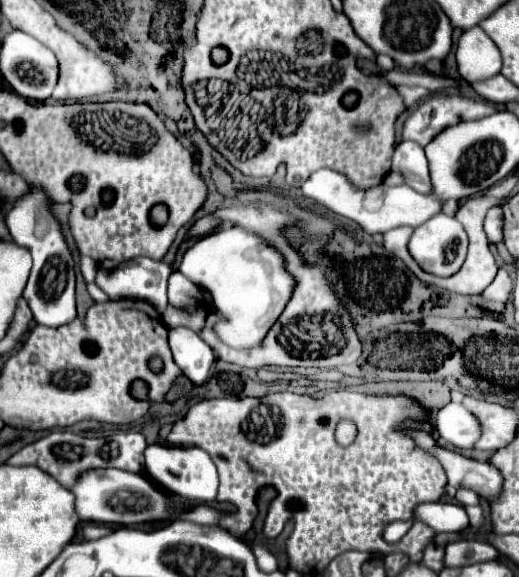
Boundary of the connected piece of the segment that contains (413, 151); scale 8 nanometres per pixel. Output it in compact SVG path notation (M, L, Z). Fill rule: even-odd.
M401 141L393 153L393 171L401 173L405 177L405 185L411 189L421 193L431 191L427 157L421 145L413 141Z

